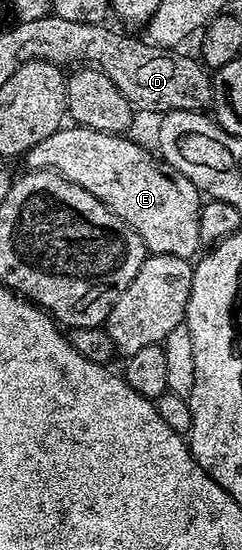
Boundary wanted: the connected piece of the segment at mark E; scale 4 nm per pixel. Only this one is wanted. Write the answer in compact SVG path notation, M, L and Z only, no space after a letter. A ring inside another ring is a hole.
M77 123L69 127L57 129L29 149L24 155L25 168L51 169L96 195L100 203L120 215L140 235L150 253L193 258L200 249L198 216L204 204L198 188L179 169L173 169L129 136L96 131Z

